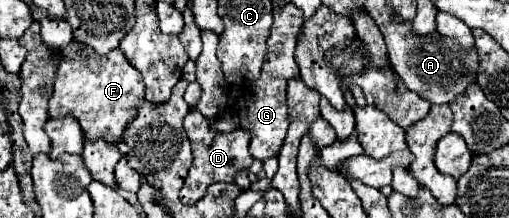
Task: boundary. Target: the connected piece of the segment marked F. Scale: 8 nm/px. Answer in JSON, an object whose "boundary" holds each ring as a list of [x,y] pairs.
{"boundary":[[[73,41],[61,53],[53,95],[49,99],[49,117],[75,117],[89,139],[115,143],[123,137],[125,125],[135,117],[137,101],[141,101],[143,95],[145,85],[141,73],[129,65],[119,49],[97,55],[93,49],[85,49],[85,45]]]}

